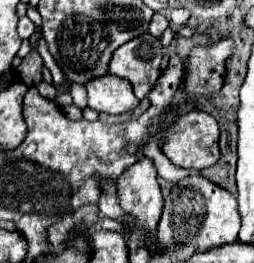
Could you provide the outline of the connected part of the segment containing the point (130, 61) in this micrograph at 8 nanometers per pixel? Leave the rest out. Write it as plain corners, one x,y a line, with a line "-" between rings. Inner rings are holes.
148,32
120,46
110,60
110,74
130,80
134,96
142,100
160,76
162,42

